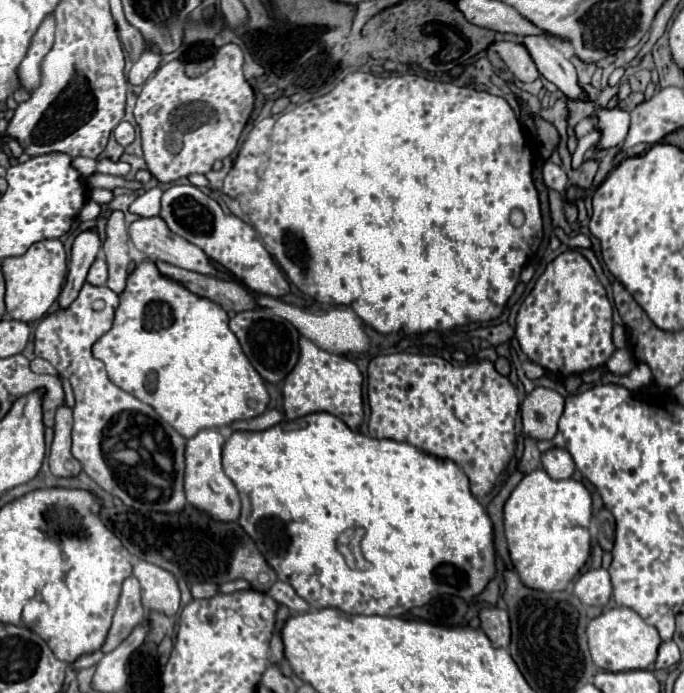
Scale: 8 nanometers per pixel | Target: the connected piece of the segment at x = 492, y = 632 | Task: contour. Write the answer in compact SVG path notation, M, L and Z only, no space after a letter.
M486 606L480 610L480 626L496 648L506 648L510 644L510 622L508 612L496 606Z

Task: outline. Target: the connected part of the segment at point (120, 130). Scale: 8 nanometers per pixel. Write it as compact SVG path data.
M120 122L118 126L116 126L116 130L114 130L114 138L116 138L116 142L118 144L122 144L122 146L128 146L128 144L132 144L132 140L134 140L134 126L130 124L130 122Z

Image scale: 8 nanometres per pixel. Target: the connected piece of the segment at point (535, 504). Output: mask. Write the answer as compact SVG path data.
M542 468L526 474L520 480L520 484L514 488L514 492L504 504L504 532L510 560L522 584L526 584L526 588L542 592L566 590L566 586L574 580L574 576L580 572L580 568L586 564L590 556L590 532L588 532L590 518L592 518L592 498L582 482L576 482L572 478L554 480Z

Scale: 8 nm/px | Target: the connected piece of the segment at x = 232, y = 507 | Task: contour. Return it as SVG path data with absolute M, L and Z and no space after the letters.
M200 430L194 438L186 442L184 458L186 458L186 472L184 472L184 490L186 490L186 500L194 504L196 508L202 508L202 512L210 512L214 520L238 520L240 512L240 498L238 490L234 488L234 482L224 474L220 454L222 454L224 438L218 430Z

